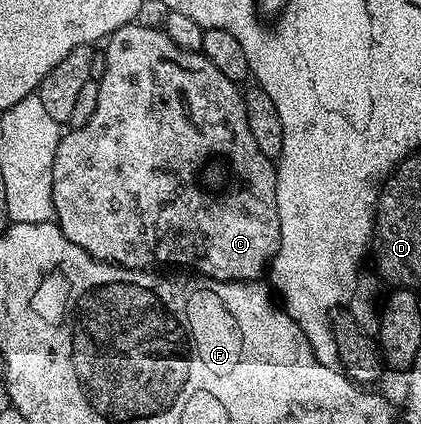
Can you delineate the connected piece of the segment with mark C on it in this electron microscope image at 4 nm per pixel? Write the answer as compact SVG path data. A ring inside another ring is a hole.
M136 22L125 24L107 37L103 47L105 47L105 69L103 69L102 72L100 69L99 79L97 80L97 85L99 86L99 102L95 105L95 114L91 114L91 118L83 126L69 128L68 131L62 135L59 146L55 150L55 162L51 170L51 178L53 179L53 205L55 206L55 222L61 227L63 234L71 242L75 242L75 246L79 246L87 254L91 254L94 260L103 260L107 264L118 264L120 268L149 270L157 266L153 264L186 264L186 266L189 267L186 269L196 270L200 275L208 276L211 280L258 279L258 277L272 265L275 254L279 250L279 242L281 241L279 210L277 209L277 170L270 156L263 154L263 150L259 150L255 138L251 135L251 126L247 126L245 97L242 89L239 87L238 81L227 78L227 74L222 74L221 71L215 70L215 66L211 66L209 59L201 55L200 52L188 52L179 46L175 46L175 42L171 42L169 35L161 28L148 28Z

